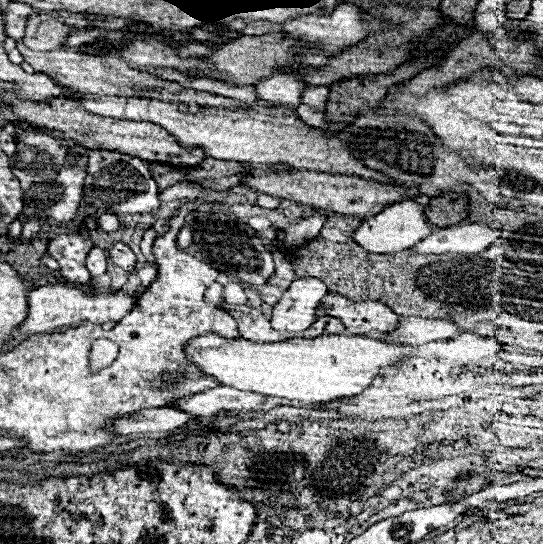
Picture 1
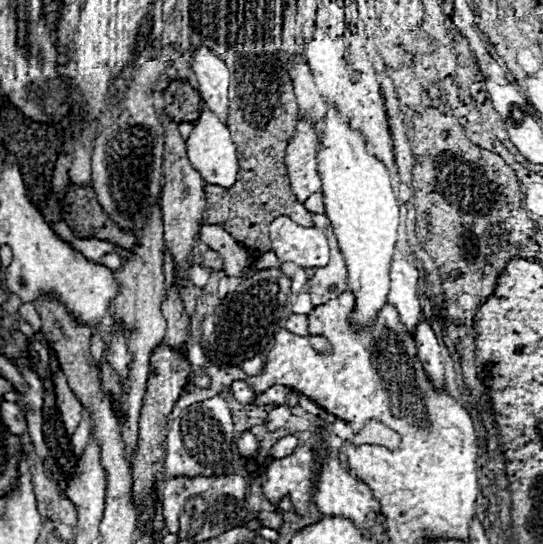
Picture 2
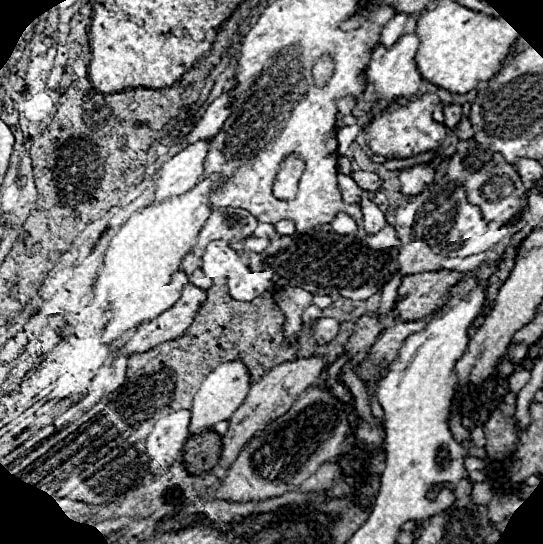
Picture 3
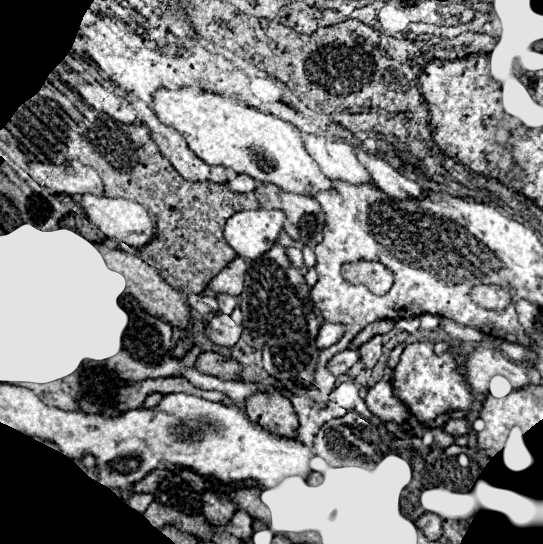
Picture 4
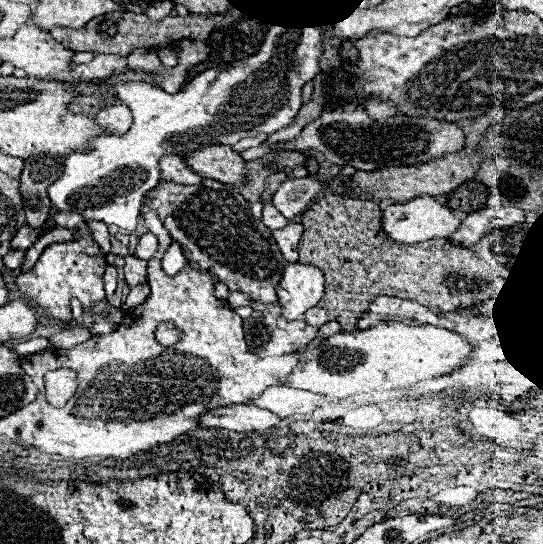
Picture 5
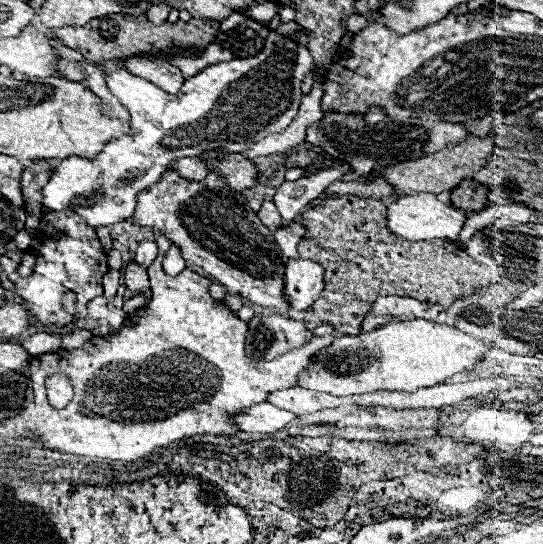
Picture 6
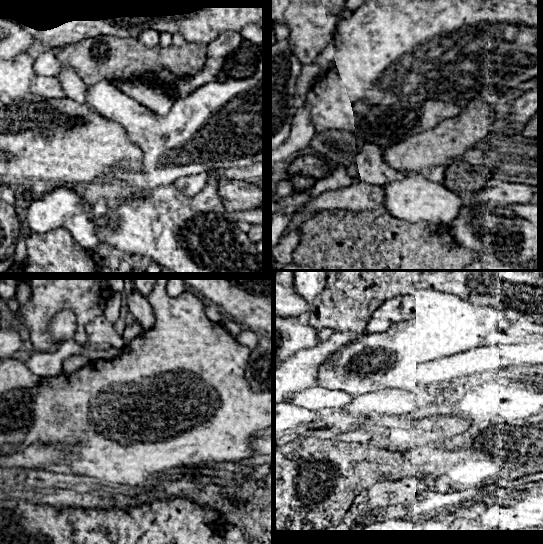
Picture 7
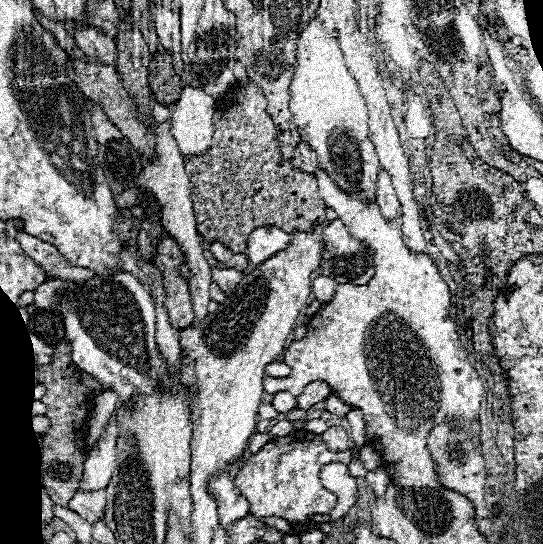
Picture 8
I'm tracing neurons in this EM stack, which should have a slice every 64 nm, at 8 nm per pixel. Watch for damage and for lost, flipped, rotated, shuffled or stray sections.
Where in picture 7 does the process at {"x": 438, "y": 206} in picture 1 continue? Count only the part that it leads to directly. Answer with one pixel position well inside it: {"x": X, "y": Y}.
{"x": 460, "y": 176}

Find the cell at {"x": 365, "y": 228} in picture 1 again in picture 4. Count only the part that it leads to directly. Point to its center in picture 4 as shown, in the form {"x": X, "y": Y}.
{"x": 127, "y": 221}

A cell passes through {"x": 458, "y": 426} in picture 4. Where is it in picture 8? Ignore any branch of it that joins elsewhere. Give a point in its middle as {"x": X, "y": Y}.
{"x": 311, "y": 541}

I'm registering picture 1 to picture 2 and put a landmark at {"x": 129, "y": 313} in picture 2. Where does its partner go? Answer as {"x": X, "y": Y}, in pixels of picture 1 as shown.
{"x": 248, "y": 125}

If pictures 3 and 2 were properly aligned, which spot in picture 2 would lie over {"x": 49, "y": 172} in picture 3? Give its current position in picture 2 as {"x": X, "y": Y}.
{"x": 482, "y": 169}

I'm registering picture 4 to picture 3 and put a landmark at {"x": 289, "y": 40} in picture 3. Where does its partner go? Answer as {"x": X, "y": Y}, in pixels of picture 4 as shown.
{"x": 497, "y": 256}

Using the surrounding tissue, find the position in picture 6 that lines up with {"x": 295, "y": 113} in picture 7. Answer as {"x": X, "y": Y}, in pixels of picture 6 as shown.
{"x": 300, "y": 103}

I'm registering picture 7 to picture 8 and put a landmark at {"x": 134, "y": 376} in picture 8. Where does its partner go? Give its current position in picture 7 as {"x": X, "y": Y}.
{"x": 182, "y": 141}

